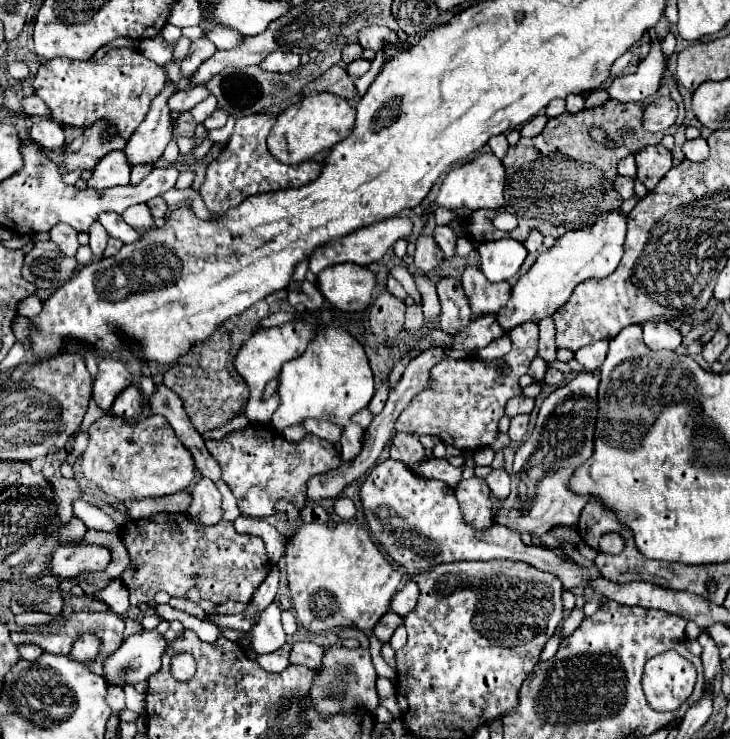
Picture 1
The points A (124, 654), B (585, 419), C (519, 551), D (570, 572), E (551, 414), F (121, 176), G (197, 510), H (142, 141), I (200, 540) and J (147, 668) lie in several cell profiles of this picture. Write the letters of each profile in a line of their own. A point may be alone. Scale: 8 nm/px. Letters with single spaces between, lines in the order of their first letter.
A J
B E
C D
F
G
H
I

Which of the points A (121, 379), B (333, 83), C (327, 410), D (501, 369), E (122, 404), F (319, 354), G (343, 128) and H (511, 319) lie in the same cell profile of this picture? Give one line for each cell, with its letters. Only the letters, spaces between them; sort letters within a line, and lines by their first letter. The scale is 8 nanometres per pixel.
A
B
C F
D
E
G
H

